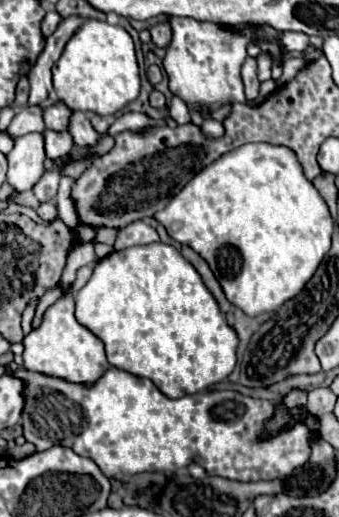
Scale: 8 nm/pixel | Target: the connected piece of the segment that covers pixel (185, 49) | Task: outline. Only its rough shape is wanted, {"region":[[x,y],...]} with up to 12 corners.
{"region":[[168,17],[172,95],[212,113],[246,101],[240,69],[264,33]]}

